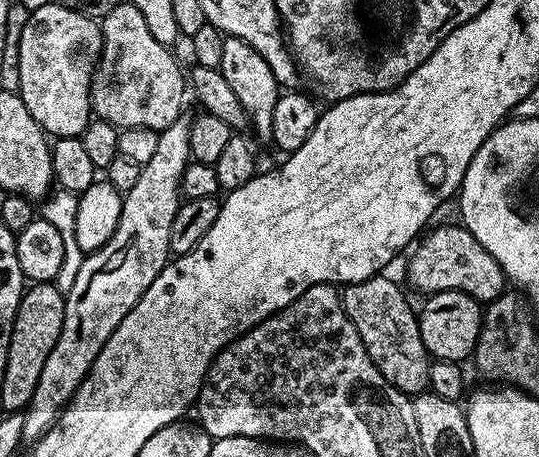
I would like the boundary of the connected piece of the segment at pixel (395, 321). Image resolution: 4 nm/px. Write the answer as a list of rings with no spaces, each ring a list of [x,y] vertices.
[[[387,275],[370,277],[356,285],[346,286],[341,296],[343,309],[353,327],[357,327],[357,335],[361,335],[361,343],[377,371],[381,371],[381,375],[385,375],[385,379],[403,393],[414,395],[424,392],[428,388],[432,362],[421,339],[416,310],[411,310],[398,283],[390,281]]]

